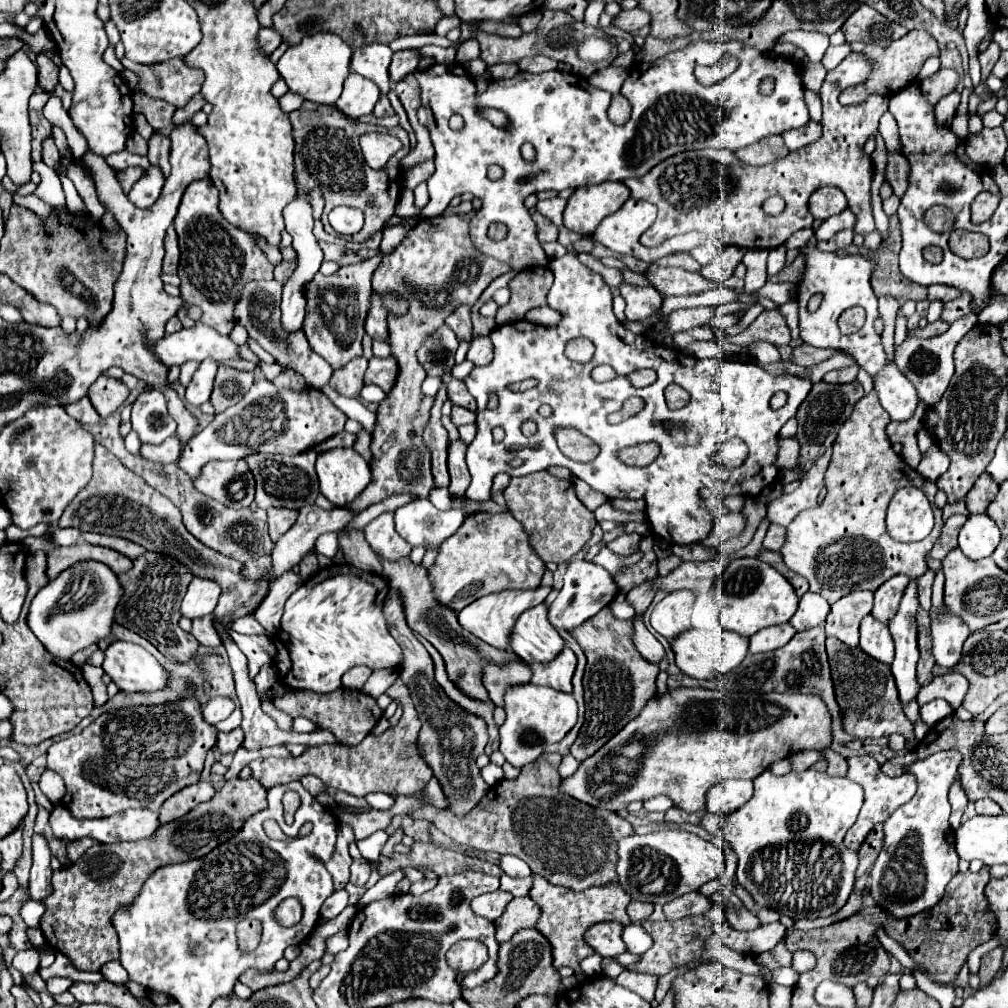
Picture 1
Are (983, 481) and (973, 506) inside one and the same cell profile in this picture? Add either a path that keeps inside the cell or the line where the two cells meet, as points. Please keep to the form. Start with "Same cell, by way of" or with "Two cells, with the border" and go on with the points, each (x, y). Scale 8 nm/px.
Same cell, by way of (977, 494)

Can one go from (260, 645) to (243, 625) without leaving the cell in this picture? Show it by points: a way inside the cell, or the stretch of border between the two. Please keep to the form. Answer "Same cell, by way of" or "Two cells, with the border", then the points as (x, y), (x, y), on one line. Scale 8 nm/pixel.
Two cells, with the border (230, 629), (232, 629), (233, 631), (238, 631), (242, 634), (266, 635), (270, 638), (273, 637)

